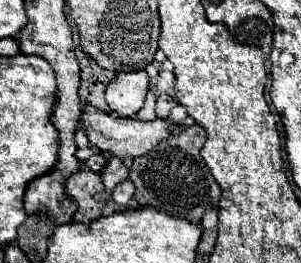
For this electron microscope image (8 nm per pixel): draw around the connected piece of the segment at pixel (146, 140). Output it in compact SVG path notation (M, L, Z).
M85 104L85 112L81 116L81 124L87 130L87 138L93 146L99 146L103 152L111 152L117 158L137 158L153 150L159 142L163 142L171 134L173 122L169 118L165 120L153 120L153 122L139 122L133 118L119 118L119 116L109 116L105 112L99 112L91 104Z

